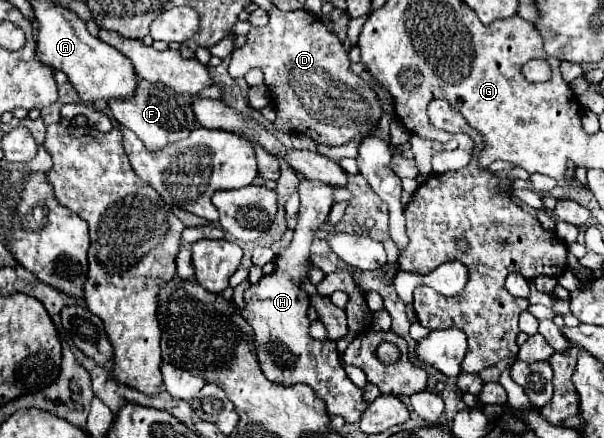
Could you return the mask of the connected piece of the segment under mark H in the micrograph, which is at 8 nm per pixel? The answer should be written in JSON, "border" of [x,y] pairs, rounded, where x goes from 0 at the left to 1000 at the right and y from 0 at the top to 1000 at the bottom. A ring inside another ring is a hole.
{"border":[[[520,411],[497,416],[497,489],[487,521],[487,543],[480,562],[457,584],[457,616],[434,630],[430,648],[414,653],[404,667],[411,703],[401,708],[401,721],[421,749],[424,808],[447,872],[467,881],[510,877],[520,886],[523,904],[540,918],[543,945],[563,945],[573,954],[573,963],[596,963],[599,941],[609,932],[609,918],[599,909],[603,890],[586,881],[586,872],[573,858],[560,817],[556,785],[530,781],[513,767],[517,735],[510,726],[510,671],[493,658],[493,644],[507,635],[507,621],[513,612],[513,557],[520,525],[526,521],[526,511],[540,507],[553,466],[553,438],[556,429],[543,429],[543,420],[523,420]]]}

